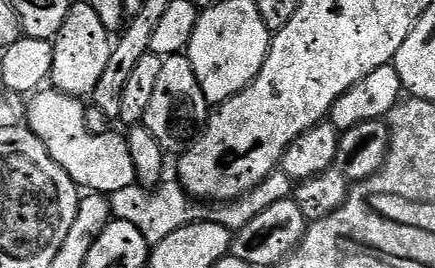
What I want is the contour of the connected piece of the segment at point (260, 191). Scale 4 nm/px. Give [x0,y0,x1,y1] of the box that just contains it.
[110,170,293,247]

